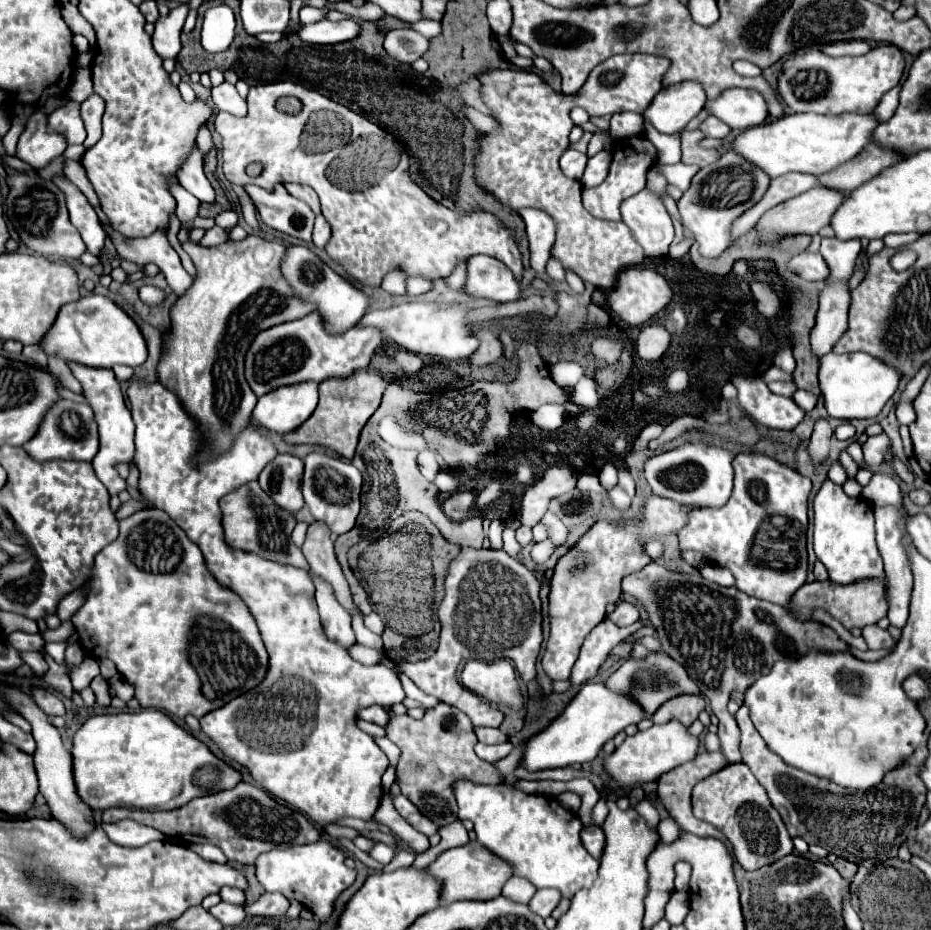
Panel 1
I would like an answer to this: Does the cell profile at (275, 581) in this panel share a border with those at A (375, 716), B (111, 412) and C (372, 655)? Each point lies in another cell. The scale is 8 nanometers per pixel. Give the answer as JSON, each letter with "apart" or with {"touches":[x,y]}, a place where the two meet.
{"A":{"touches":[369,706]},"B":{"touches":[133,424]},"C":{"touches":[360,662]}}

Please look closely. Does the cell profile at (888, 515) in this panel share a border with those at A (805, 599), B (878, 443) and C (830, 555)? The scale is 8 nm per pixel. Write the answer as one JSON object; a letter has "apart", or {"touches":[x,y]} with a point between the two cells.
{"A":{"touches":[887,603]},"B":"apart","C":{"touches":[877,546]}}

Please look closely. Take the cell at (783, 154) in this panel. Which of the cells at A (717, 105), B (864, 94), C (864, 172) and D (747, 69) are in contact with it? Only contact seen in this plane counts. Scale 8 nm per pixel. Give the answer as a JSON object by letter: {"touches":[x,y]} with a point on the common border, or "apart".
{"A":{"touches":[753,126]},"B":{"touches":[829,114]},"C":{"touches":[844,162]},"D":"apart"}

